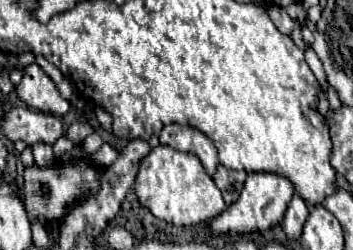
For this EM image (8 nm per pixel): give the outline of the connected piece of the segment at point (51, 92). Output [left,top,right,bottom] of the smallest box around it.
[16,65,70,115]

